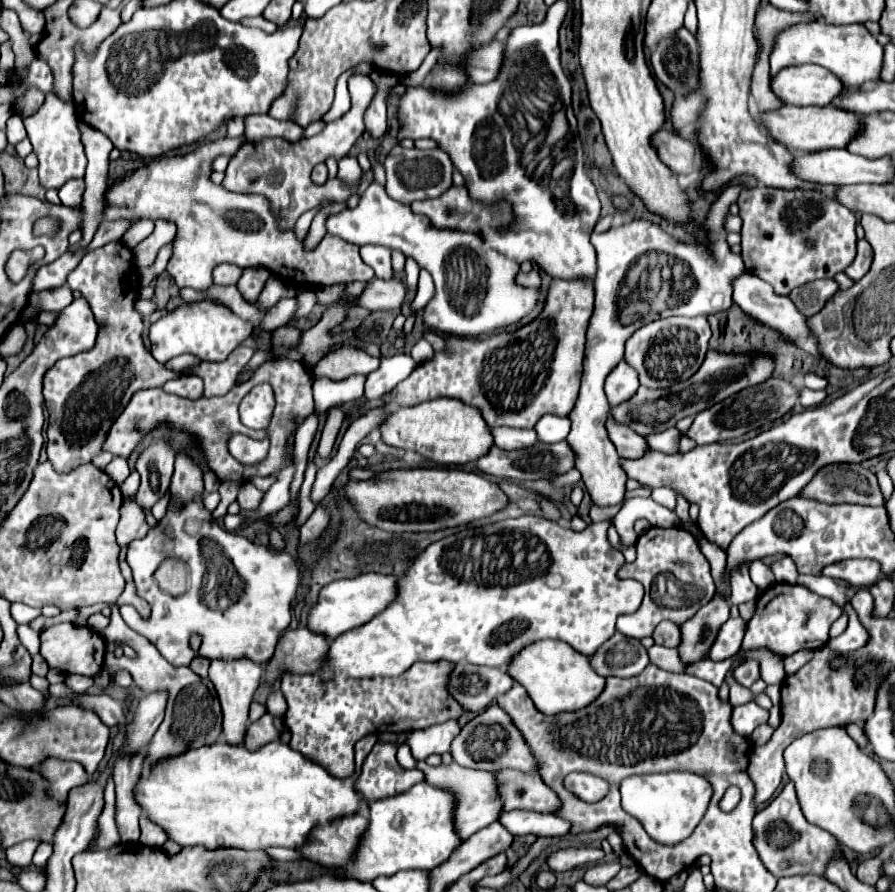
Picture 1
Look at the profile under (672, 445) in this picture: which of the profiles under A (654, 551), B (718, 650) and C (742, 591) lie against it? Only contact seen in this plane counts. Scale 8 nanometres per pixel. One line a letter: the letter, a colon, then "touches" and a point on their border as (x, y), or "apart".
A: apart
B: apart
C: apart

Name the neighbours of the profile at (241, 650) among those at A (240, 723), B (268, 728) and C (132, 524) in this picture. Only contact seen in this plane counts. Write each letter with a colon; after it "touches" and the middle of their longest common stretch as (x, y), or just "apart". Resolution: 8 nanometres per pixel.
A: touches (237, 659)
B: apart
C: touches (139, 538)

